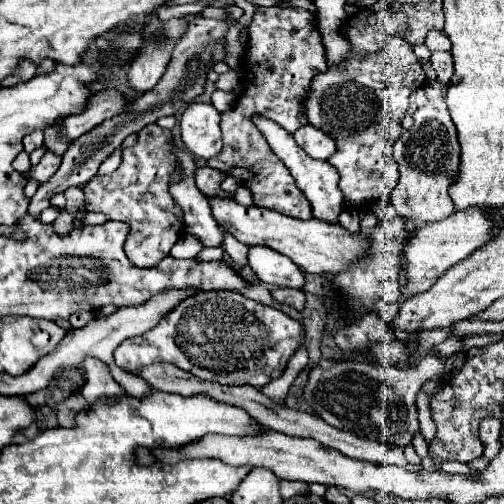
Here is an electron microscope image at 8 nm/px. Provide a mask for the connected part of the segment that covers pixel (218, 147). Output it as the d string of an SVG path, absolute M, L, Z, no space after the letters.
M190 104L180 120L182 142L198 158L214 158L222 152L220 112L212 104Z

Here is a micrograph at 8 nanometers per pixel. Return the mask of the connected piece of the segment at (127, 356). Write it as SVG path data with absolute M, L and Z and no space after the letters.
M198 292L186 300L182 300L172 312L168 312L154 328L148 332L126 338L114 350L114 362L124 372L140 372L142 366L150 366L154 362L172 362L184 370L194 370L200 380L218 382L222 386L264 386L274 378L280 378L290 356L296 352L304 336L304 328L300 322L284 314L282 310L264 306L256 300L250 300L238 292Z

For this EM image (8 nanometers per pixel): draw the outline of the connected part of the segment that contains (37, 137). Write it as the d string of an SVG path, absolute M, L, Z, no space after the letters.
M32 130L32 132L30 132L30 134L26 134L26 136L24 136L24 140L22 140L24 150L26 150L26 152L32 152L34 148L42 146L42 140L44 140L42 130Z

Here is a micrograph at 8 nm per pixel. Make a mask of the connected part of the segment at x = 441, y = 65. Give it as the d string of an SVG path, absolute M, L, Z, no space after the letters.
M434 52L432 58L432 68L436 70L438 74L438 80L442 84L450 84L452 80L452 74L454 74L454 64L452 64L452 54L450 52Z

